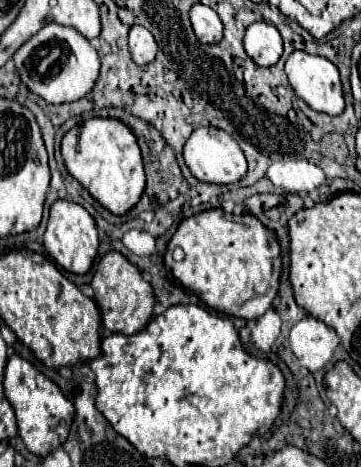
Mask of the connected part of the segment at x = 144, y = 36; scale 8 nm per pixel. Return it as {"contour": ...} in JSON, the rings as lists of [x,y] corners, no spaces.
{"contour":[[[132,26],[130,28],[130,54],[132,60],[140,66],[150,64],[156,58],[158,46],[154,36],[144,26]]]}

